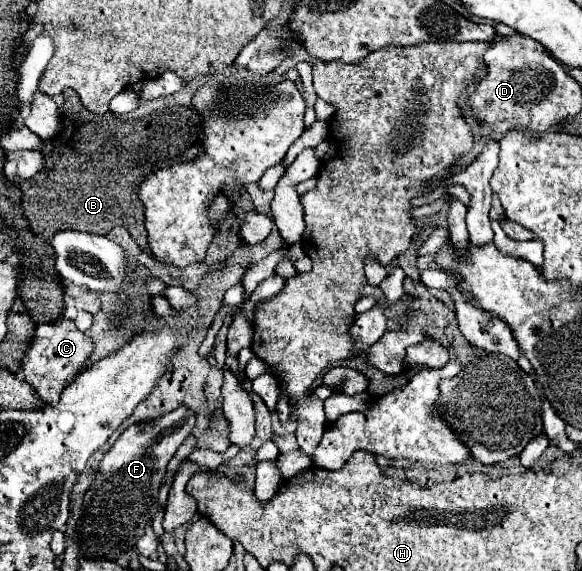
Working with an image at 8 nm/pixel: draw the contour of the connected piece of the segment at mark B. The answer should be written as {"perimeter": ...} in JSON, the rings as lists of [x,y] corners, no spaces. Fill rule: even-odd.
{"perimeter":[[[65,91],[65,105],[61,109],[61,127],[63,125],[78,125],[77,129],[61,129],[51,139],[51,153],[45,157],[45,165],[41,171],[31,179],[19,179],[19,191],[21,191],[21,211],[23,219],[27,223],[27,233],[39,235],[43,241],[51,241],[57,231],[63,229],[75,229],[95,235],[107,235],[115,225],[125,227],[131,237],[137,241],[137,245],[153,257],[149,245],[147,245],[147,231],[145,231],[145,217],[143,217],[143,205],[137,197],[137,183],[145,179],[147,175],[171,167],[175,161],[187,161],[193,159],[197,149],[197,125],[181,123],[179,113],[155,113],[147,119],[124,123],[125,119],[115,117],[111,111],[105,115],[95,115],[79,103],[79,95],[75,91]]]}

